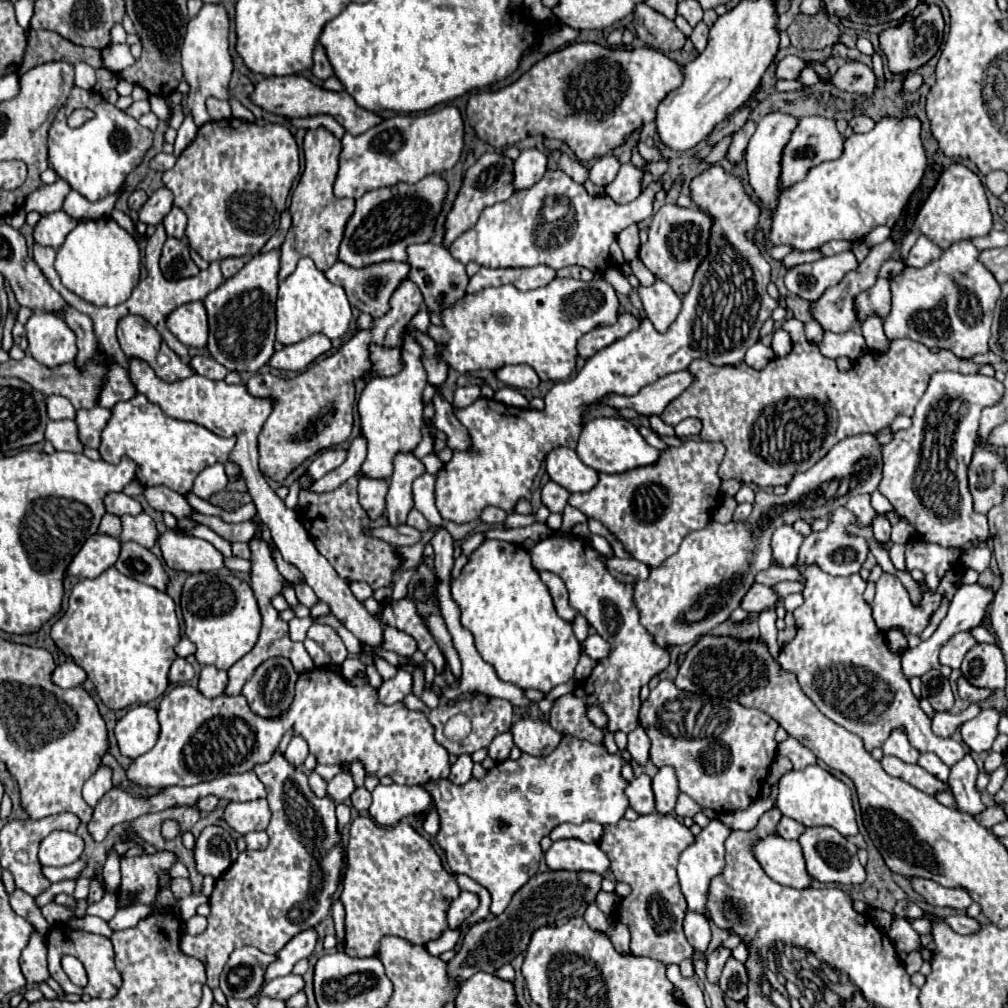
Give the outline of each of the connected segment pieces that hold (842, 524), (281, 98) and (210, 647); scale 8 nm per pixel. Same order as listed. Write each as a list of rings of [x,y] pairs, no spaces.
[[[838,507],[830,515],[830,525],[824,531],[810,533],[804,539],[804,543],[800,547],[798,565],[802,565],[802,563],[806,563],[806,565],[816,563],[822,571],[826,571],[830,575],[854,575],[854,573],[858,573],[862,569],[864,561],[866,561],[866,555],[868,555],[870,547],[868,547],[868,541],[864,537],[848,535],[846,533],[848,525],[854,525],[854,515],[846,507]]]
[[[288,75],[288,77],[266,77],[260,83],[254,85],[256,87],[256,97],[254,101],[270,111],[278,109],[280,117],[288,117],[288,119],[296,119],[296,117],[310,117],[310,115],[322,115],[328,113],[332,115],[348,133],[352,135],[362,135],[364,131],[372,129],[374,125],[378,125],[382,119],[378,115],[374,115],[372,111],[362,109],[346,91],[334,93],[334,91],[326,91],[318,85],[314,85],[312,81],[308,81],[302,75]]]
[[[194,573],[186,579],[182,591],[182,615],[188,639],[196,645],[196,659],[202,665],[214,665],[228,671],[258,641],[260,611],[248,581],[218,573]]]

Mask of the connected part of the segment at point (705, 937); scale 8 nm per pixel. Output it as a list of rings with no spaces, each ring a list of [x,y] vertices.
[[[688,911],[686,917],[684,917],[684,933],[686,933],[688,943],[696,951],[706,951],[708,949],[712,933],[710,933],[710,923],[704,915]]]

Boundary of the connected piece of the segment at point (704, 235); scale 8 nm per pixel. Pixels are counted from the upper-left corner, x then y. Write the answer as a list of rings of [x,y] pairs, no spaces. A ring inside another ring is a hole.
[[[664,205],[654,217],[648,229],[648,241],[640,247],[640,259],[654,273],[656,279],[666,281],[678,295],[688,293],[692,277],[708,253],[710,217],[698,209],[684,209],[678,205]]]

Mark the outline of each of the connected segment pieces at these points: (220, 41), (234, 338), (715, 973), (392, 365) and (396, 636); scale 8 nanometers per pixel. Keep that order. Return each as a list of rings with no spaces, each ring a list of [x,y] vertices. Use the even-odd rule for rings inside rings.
[[[204,3],[202,9],[198,11],[196,17],[190,19],[188,23],[188,31],[186,31],[186,39],[190,37],[190,41],[194,45],[186,45],[188,49],[194,49],[194,55],[202,57],[200,63],[208,63],[208,65],[182,65],[184,69],[184,77],[190,83],[190,93],[188,93],[188,105],[190,105],[190,113],[194,115],[196,125],[204,125],[210,121],[210,115],[206,111],[204,101],[210,96],[227,100],[232,109],[232,117],[240,119],[240,121],[254,121],[254,115],[228,91],[228,83],[232,77],[232,69],[234,69],[234,61],[232,55],[228,51],[228,33],[230,33],[230,15],[226,11],[226,7],[222,3]]]
[[[280,249],[254,255],[234,277],[226,279],[204,299],[210,321],[210,355],[228,371],[258,371],[274,355],[276,335],[276,291],[280,271]]]
[[[718,945],[718,947],[710,953],[710,957],[708,957],[708,969],[706,969],[708,981],[718,983],[718,977],[720,977],[720,973],[722,973],[722,967],[724,967],[726,959],[730,957],[730,953],[732,953],[732,951],[730,951],[728,947],[724,947],[724,945]]]
[[[372,345],[370,351],[372,351],[372,361],[374,361],[370,377],[376,377],[376,375],[388,377],[388,375],[396,375],[402,369],[400,349],[386,349],[386,347]]]
[[[384,627],[384,649],[394,651],[398,655],[408,655],[412,657],[412,653],[416,651],[416,641],[404,633],[404,631],[396,631],[394,627]]]

